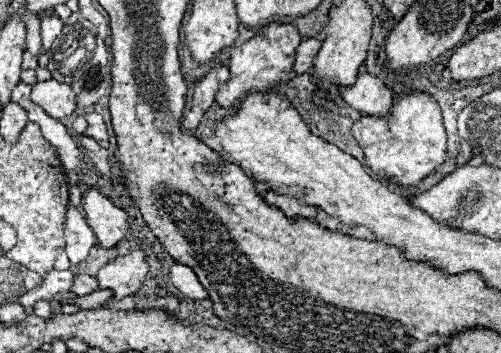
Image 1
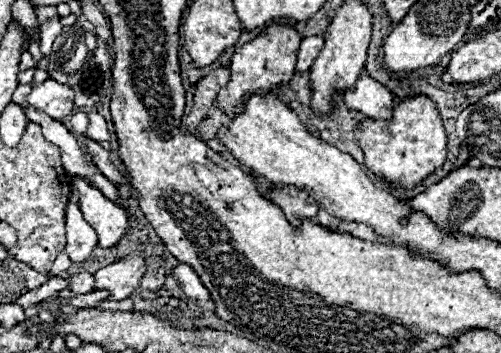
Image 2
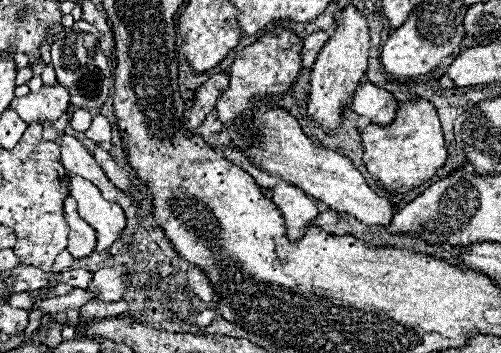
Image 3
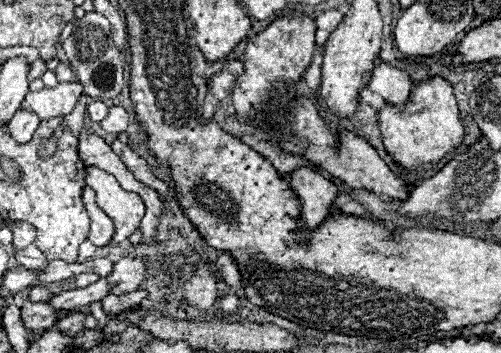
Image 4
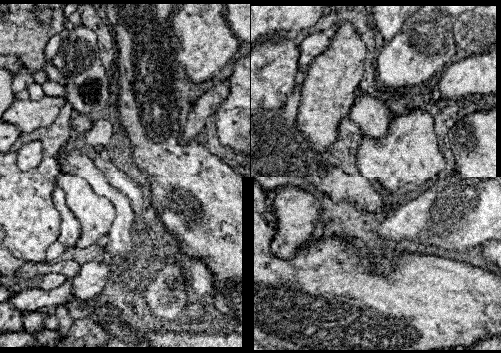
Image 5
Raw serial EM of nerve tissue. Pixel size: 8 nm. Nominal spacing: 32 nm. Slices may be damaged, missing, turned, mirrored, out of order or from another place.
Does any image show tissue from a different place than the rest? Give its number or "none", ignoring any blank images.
none

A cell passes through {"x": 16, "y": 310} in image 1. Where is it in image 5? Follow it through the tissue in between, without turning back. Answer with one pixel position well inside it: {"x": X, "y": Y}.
{"x": 4, "y": 316}

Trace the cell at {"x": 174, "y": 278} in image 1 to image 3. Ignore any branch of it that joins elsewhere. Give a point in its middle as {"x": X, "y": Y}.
{"x": 197, "y": 282}

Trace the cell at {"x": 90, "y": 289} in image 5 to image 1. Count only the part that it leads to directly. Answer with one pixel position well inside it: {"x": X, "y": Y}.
{"x": 125, "y": 276}

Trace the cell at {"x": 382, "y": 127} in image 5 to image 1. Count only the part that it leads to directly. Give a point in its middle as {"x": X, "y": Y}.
{"x": 369, "y": 95}

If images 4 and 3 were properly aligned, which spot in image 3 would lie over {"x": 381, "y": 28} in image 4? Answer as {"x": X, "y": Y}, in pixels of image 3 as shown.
{"x": 369, "y": 50}

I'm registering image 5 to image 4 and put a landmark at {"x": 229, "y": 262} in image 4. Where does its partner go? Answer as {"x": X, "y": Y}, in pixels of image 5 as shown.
{"x": 197, "y": 270}

